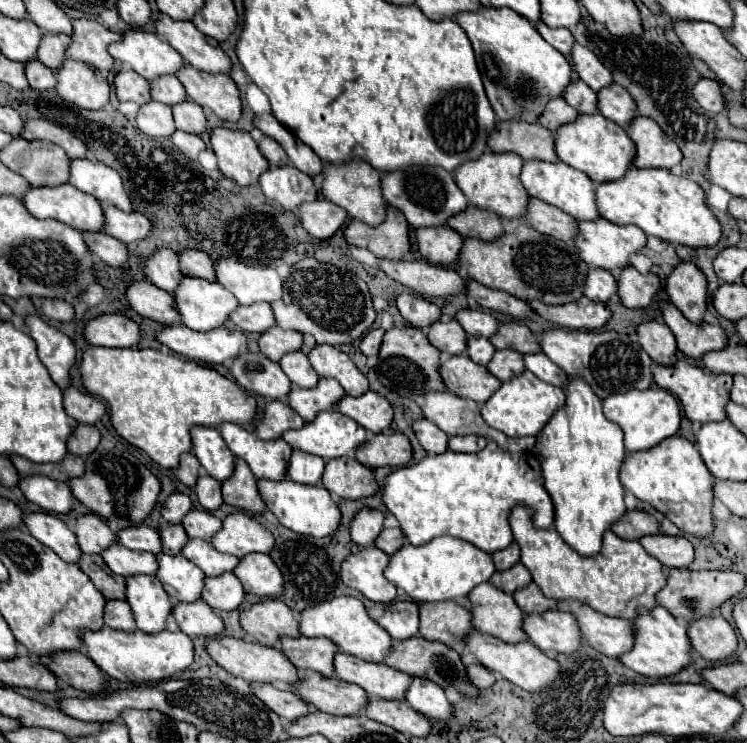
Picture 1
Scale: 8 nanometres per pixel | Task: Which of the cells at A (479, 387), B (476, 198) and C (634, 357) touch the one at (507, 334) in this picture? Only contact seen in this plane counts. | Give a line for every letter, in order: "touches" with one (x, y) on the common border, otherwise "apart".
A: apart
B: apart
C: touches (540, 343)

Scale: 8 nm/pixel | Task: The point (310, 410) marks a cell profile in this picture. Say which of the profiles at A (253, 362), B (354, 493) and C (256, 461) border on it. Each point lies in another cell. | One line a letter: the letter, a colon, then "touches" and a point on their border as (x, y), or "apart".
A: touches (289, 393)
B: apart
C: apart

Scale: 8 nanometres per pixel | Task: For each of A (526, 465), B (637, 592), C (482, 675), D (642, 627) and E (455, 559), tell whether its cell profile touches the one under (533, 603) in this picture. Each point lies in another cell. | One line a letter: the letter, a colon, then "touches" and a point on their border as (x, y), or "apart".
A: apart
B: touches (543, 593)
C: apart
D: apart
E: apart

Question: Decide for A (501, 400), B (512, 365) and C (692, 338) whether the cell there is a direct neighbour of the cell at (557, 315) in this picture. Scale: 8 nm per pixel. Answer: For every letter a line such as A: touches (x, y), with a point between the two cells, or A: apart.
A: apart
B: apart
C: apart

